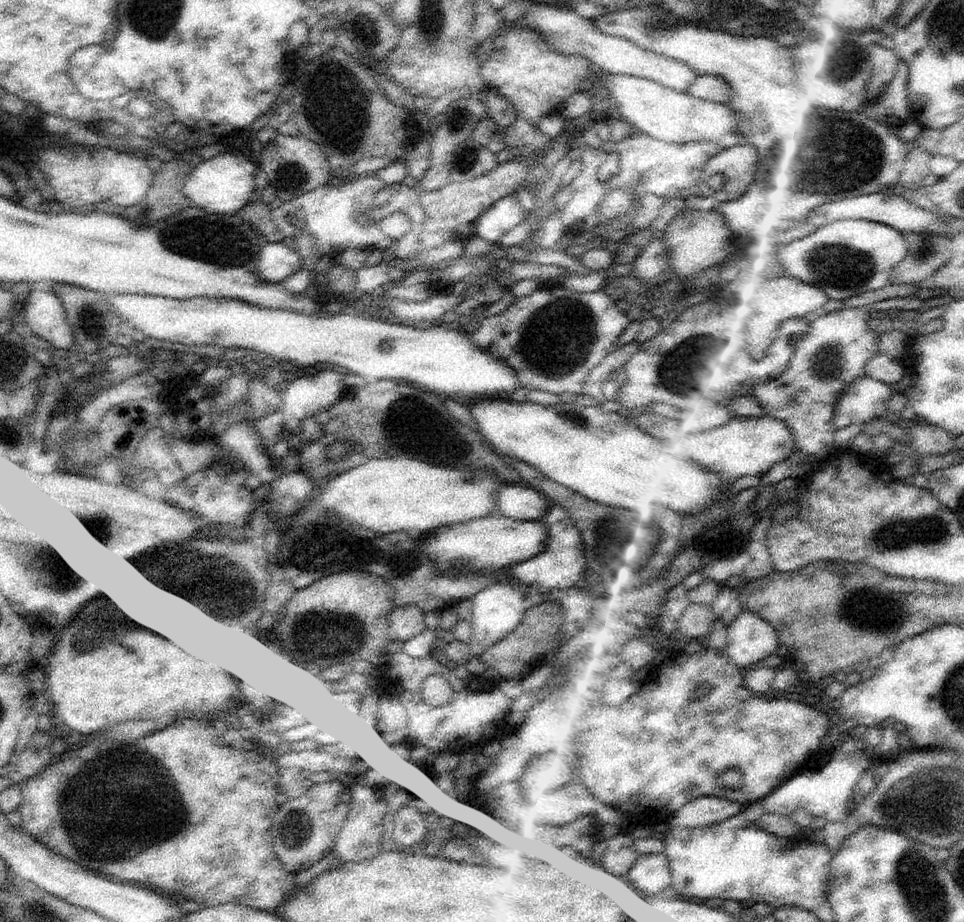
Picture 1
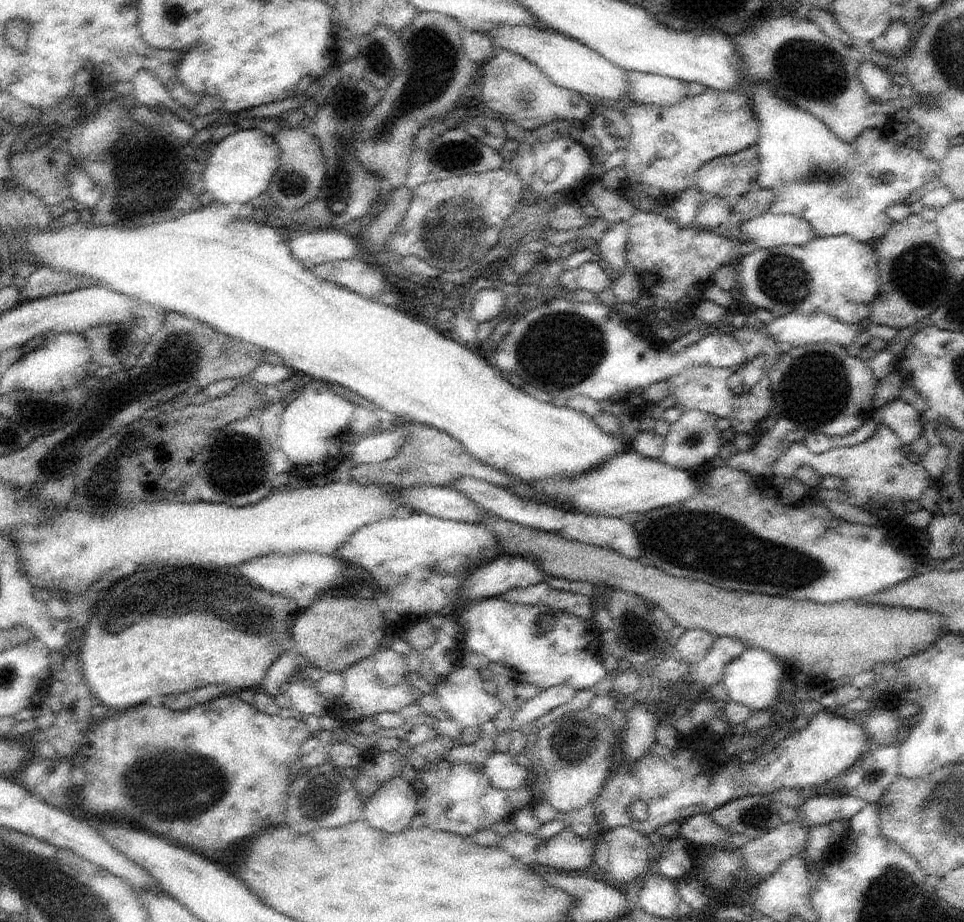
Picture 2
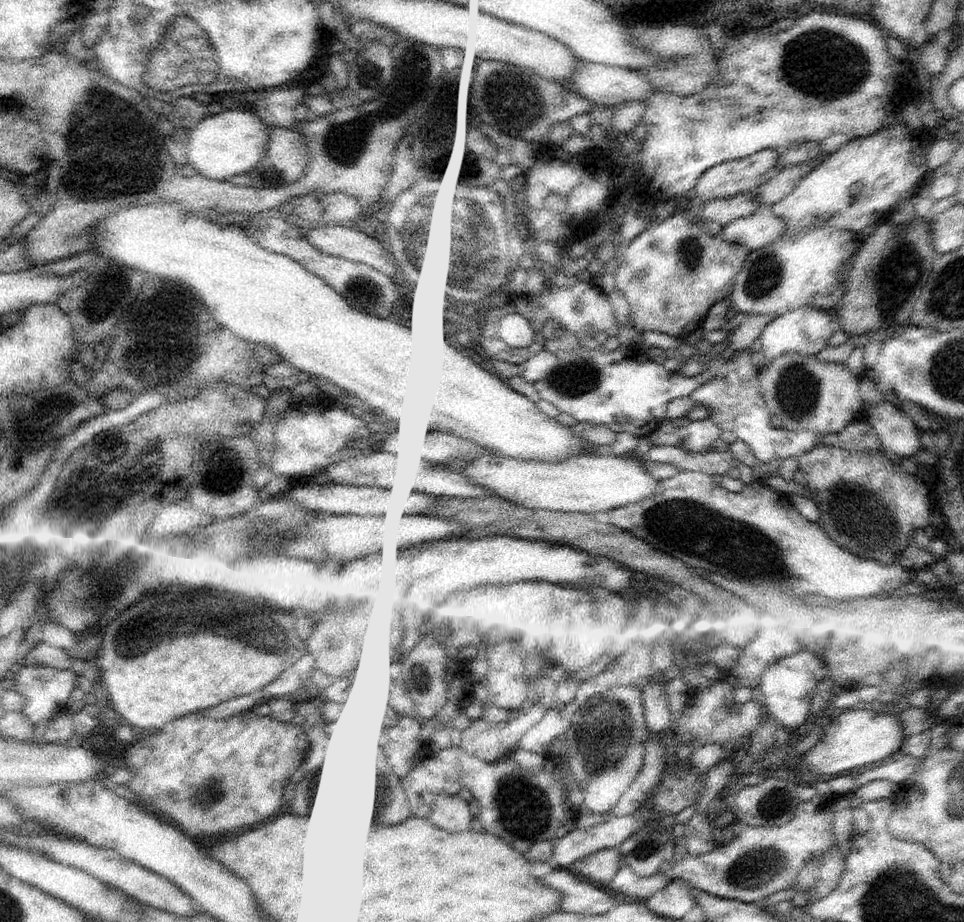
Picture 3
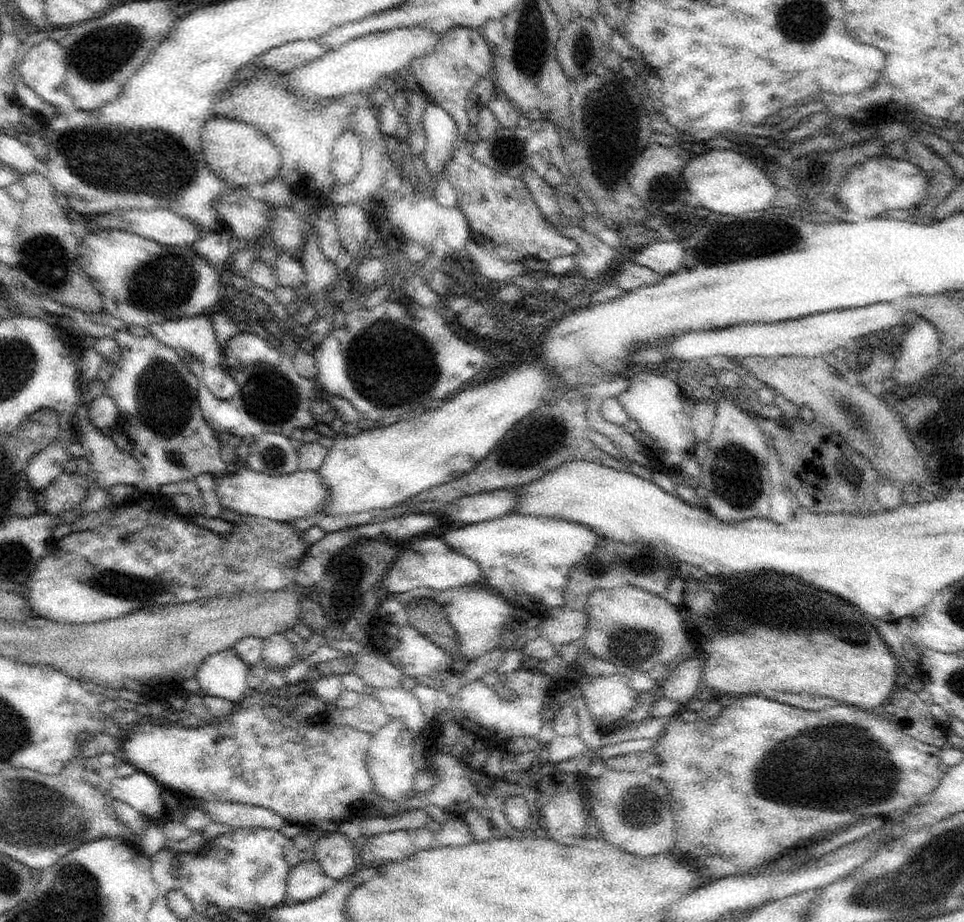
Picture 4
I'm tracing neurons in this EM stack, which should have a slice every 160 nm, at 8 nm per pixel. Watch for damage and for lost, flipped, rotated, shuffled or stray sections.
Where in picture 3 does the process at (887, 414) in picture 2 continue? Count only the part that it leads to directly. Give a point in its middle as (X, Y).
(896, 431)

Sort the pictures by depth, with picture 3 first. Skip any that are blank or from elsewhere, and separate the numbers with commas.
3, 2, 4, 1

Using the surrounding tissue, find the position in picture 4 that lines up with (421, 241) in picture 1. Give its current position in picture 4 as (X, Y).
(536, 242)

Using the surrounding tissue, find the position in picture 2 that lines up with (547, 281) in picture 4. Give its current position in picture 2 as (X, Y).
(408, 280)

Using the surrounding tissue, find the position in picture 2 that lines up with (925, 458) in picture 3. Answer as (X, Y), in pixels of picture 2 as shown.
(940, 449)

